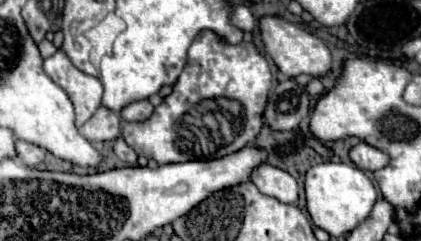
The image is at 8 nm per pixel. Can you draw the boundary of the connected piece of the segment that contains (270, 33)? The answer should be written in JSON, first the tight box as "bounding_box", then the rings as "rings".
{"bounding_box":[260,16,332,78],"rings":[[[264,16],[260,20],[260,32],[262,32],[262,42],[266,46],[266,52],[270,58],[276,62],[282,74],[296,78],[298,74],[308,74],[312,78],[324,78],[332,70],[332,54],[328,46],[314,34],[306,32],[304,28],[276,16]]]}

